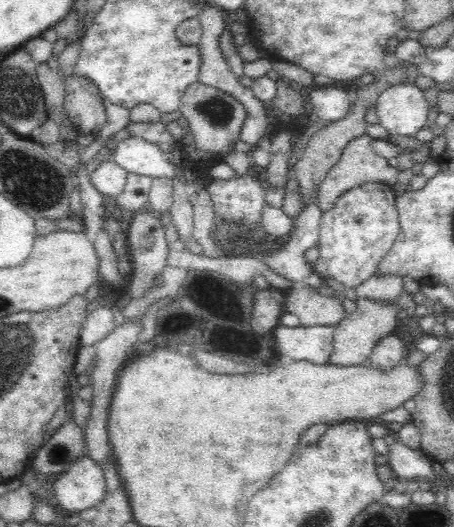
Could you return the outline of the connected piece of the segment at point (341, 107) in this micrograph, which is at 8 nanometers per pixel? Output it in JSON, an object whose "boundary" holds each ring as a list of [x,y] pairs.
{"boundary":[[[335,86],[311,87],[307,100],[313,107],[313,117],[336,123],[350,112],[353,94]]]}

